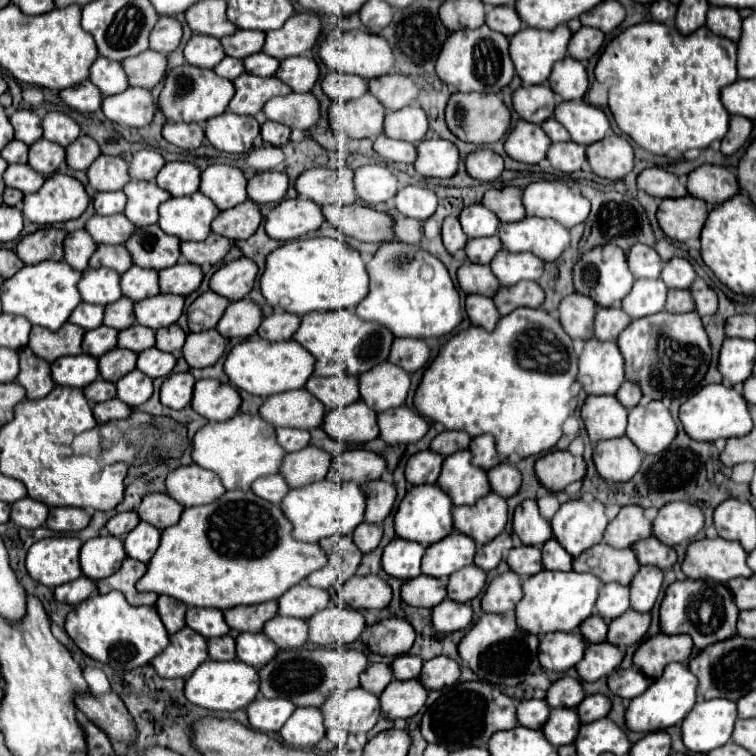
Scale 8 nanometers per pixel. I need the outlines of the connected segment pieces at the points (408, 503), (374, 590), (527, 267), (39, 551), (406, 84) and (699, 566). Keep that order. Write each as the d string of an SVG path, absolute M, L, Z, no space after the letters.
M436 484L412 486L394 514L394 530L398 538L430 546L452 532L452 500Z
M376 574L352 576L340 590L338 596L354 610L382 610L392 598L390 586Z
M502 250L498 256L494 256L490 268L502 286L512 286L520 280L538 280L542 276L544 262L530 252L512 254L508 250Z
M54 536L44 538L30 546L26 554L26 570L32 580L56 588L60 584L80 578L80 548L82 540L78 536Z
M386 74L368 82L368 92L380 100L386 110L400 110L416 102L420 88L402 74Z
M702 538L694 540L686 548L682 562L682 572L686 578L716 580L726 584L736 576L752 576L754 572L746 564L746 552L740 544L728 542L724 538Z

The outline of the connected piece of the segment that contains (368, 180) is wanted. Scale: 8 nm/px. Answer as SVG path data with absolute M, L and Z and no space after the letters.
M368 164L354 172L354 188L364 204L380 204L396 196L398 180L384 164Z

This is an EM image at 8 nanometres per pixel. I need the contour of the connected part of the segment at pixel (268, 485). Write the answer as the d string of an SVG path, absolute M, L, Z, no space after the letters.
M272 474L272 476L264 476L264 478L258 478L254 484L252 484L252 490L258 498L262 500L270 500L274 504L280 504L282 502L282 496L286 496L286 492L290 490L286 480L282 480L280 474Z

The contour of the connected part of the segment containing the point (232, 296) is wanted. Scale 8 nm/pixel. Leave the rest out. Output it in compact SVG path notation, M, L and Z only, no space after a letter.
M238 258L224 264L220 270L214 272L210 278L210 290L218 296L232 300L242 300L254 286L258 274L258 266L250 258Z

